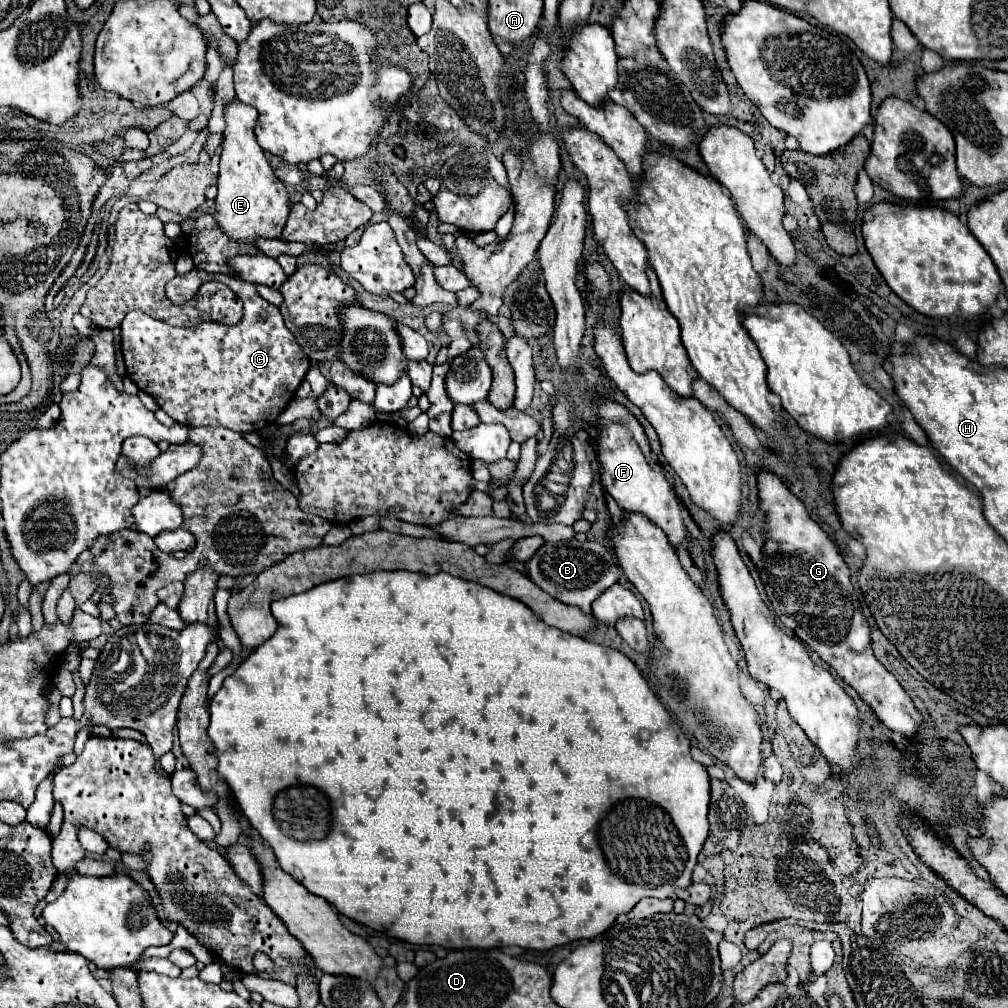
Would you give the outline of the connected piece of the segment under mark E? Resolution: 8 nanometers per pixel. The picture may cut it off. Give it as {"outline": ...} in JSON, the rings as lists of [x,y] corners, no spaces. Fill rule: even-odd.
{"outline":[[[229,101],[225,103],[223,109],[225,117],[225,131],[223,131],[222,151],[219,161],[219,181],[217,181],[217,199],[215,199],[215,219],[221,223],[223,231],[229,231],[233,239],[243,239],[243,241],[253,241],[255,237],[269,237],[277,239],[285,227],[285,219],[289,215],[289,197],[283,187],[283,183],[275,177],[271,165],[265,159],[265,151],[257,145],[255,141],[255,121],[257,121],[257,109],[251,105],[245,105],[243,101]]]}

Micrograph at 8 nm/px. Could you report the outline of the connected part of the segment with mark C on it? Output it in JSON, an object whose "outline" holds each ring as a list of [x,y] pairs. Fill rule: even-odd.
{"outline":[[[189,271],[185,275],[175,275],[167,283],[167,297],[175,305],[185,305],[187,301],[195,299],[199,287],[205,281],[221,281],[225,283],[235,295],[243,301],[243,317],[237,325],[221,325],[221,323],[199,323],[195,327],[171,327],[163,321],[147,317],[141,311],[131,311],[125,315],[121,323],[121,351],[125,357],[127,375],[133,383],[149,393],[157,405],[173,417],[177,423],[187,427],[229,427],[237,433],[251,433],[261,431],[255,425],[271,425],[295,397],[297,387],[305,379],[311,363],[305,351],[301,351],[299,343],[293,339],[293,333],[285,327],[283,315],[271,303],[267,303],[261,295],[257,295],[255,285],[247,283],[239,277],[231,275],[209,275],[207,271]]]}

